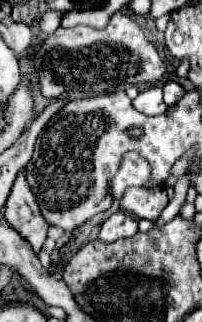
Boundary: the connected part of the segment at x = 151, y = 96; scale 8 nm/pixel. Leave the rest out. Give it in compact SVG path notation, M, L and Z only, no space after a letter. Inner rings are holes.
M152 86L152 88L146 88L142 90L134 100L132 100L134 108L146 116L156 116L156 114L162 114L166 112L166 104L162 100L162 88L158 86Z

